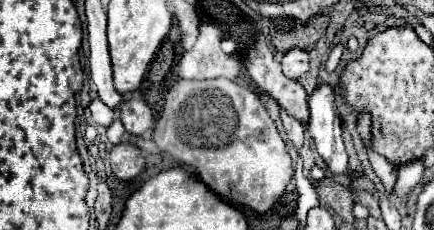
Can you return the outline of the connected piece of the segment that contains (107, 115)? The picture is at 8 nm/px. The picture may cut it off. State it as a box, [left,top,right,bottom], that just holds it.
[90,99,114,127]

